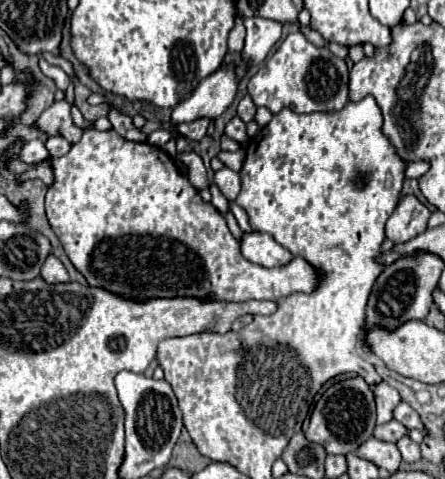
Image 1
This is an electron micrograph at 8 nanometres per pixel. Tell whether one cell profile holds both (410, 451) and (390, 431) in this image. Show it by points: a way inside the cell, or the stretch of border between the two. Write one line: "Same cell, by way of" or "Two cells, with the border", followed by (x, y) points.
Two cells, with the border (396, 444), (404, 435), (408, 434)

